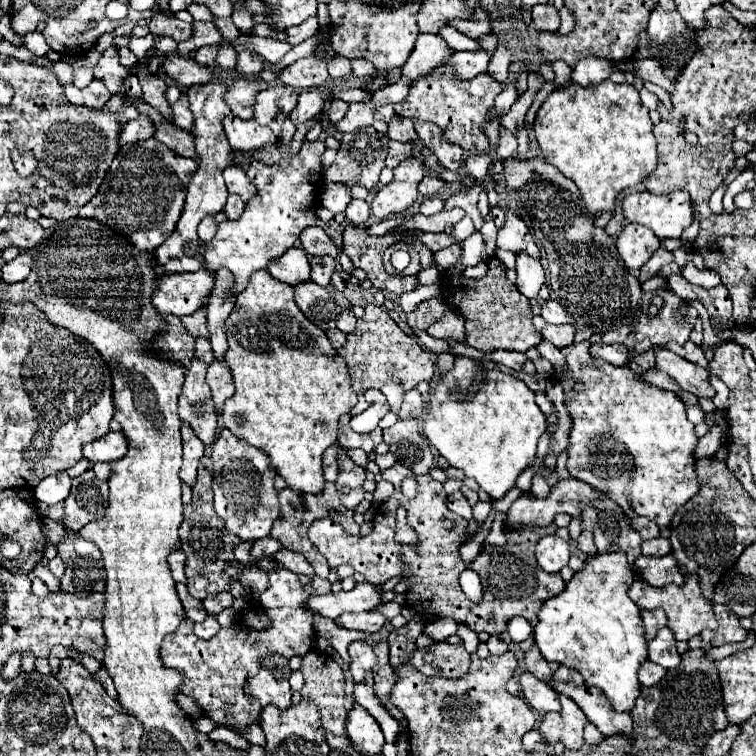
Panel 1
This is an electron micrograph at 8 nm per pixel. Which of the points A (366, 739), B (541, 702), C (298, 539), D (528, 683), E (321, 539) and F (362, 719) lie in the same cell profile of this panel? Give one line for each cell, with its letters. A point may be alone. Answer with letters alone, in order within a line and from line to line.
A F
B D
C
E

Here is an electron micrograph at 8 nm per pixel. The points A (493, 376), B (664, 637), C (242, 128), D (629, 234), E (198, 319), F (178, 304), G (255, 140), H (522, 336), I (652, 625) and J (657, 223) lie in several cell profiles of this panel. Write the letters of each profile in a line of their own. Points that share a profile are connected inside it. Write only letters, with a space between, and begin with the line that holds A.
A
B
C G
D
E
F
H
I
J

